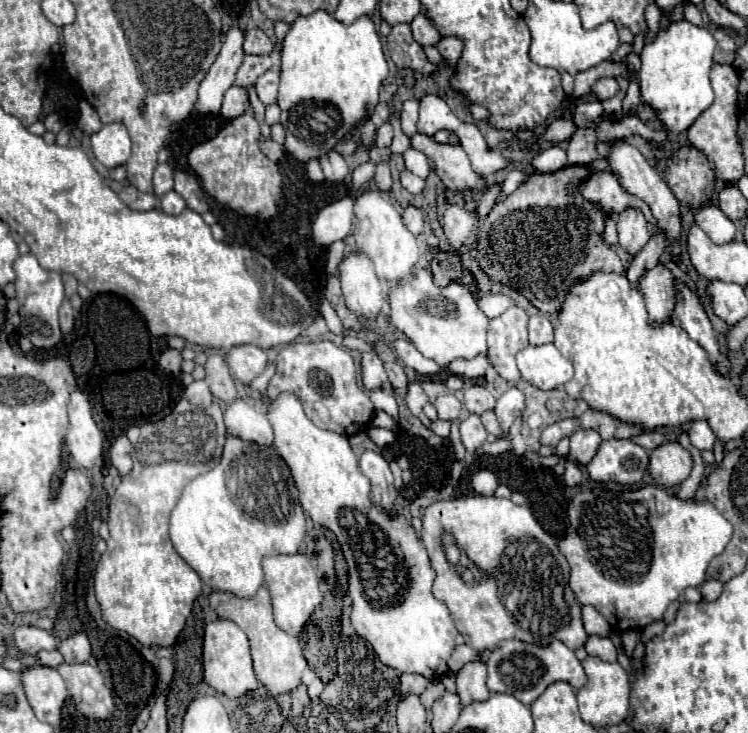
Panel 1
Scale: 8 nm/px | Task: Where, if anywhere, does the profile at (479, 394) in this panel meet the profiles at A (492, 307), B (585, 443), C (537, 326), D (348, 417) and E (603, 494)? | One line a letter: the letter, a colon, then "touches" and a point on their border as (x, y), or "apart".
A: apart
B: apart
C: apart
D: apart
E: apart

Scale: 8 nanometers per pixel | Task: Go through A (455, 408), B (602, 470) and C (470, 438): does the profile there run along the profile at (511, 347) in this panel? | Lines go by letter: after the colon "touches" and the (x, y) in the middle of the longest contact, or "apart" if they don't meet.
A: apart
B: apart
C: apart

